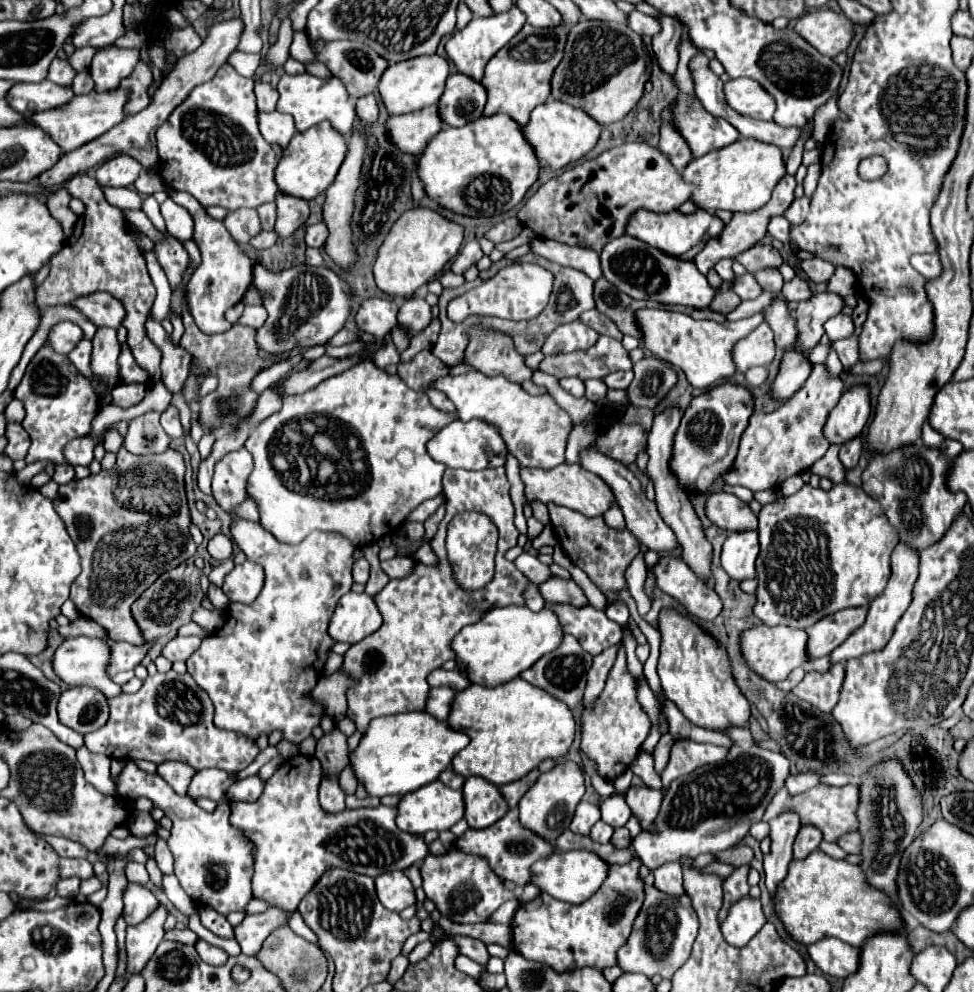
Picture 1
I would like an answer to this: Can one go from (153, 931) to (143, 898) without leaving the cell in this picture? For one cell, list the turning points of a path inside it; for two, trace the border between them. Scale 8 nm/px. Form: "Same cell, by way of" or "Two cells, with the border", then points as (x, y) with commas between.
Two cells, with the border (128, 926), (141, 923), (141, 921), (145, 920), (146, 916), (149, 916), (150, 912), (153, 912), (154, 908), (157, 908), (158, 904), (160, 903)

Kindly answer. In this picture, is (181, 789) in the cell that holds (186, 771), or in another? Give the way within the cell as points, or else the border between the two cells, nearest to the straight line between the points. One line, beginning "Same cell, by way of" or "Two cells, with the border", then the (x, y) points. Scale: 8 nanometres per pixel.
Same cell, by way of (181, 780)

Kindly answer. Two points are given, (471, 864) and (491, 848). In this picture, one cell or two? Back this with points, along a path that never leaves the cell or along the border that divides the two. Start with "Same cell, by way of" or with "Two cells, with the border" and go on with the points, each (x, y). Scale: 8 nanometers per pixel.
Two cells, with the border (454, 848), (465, 853), (486, 857), (494, 874), (497, 874), (504, 882)

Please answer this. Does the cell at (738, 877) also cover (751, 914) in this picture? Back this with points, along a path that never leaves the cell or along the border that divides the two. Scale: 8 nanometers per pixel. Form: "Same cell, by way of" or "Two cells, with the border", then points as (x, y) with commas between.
Two cells, with the border (721, 921), (726, 919), (726, 912), (728, 912), (730, 904), (732, 904), (734, 900), (739, 900), (742, 896), (749, 894)

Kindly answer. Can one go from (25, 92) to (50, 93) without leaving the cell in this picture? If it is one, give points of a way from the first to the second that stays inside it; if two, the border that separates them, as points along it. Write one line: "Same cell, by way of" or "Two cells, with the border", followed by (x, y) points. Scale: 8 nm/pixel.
Same cell, by way of (39, 96)

